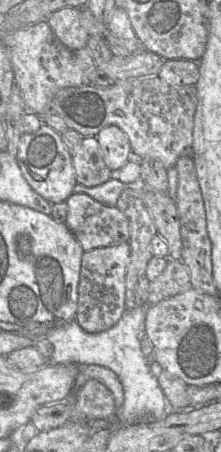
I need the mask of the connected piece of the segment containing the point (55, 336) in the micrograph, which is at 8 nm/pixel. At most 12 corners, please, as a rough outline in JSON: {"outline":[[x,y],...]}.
{"outline":[[147,304],[100,333],[73,320],[49,331],[51,364],[119,378],[118,425],[170,412],[141,352]]}

